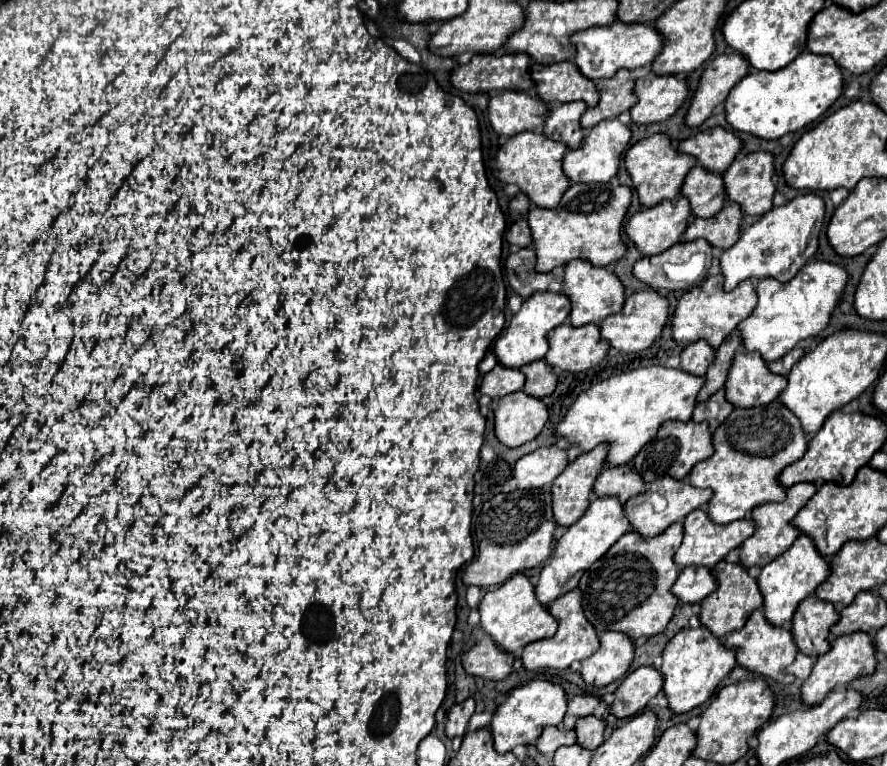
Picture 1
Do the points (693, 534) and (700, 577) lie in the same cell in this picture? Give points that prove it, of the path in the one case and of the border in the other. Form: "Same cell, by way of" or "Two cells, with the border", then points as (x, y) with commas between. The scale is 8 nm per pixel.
Two cells, with the border (680, 570), (683, 570), (685, 567), (690, 566), (703, 566), (710, 568)

